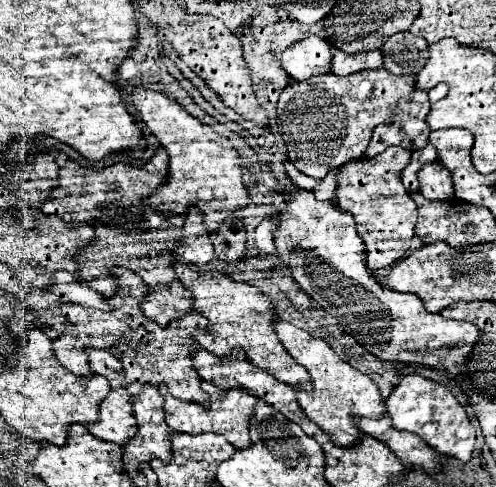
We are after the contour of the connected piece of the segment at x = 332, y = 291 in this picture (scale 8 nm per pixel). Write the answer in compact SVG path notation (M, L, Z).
M291 183L291 191L287 193L285 201L285 211L273 215L271 219L277 221L275 249L283 257L283 261L295 257L295 281L299 283L299 287L313 299L317 299L329 315L343 323L345 331L353 333L357 343L361 343L369 353L377 355L379 359L401 363L425 363L429 367L445 369L455 381L463 381L463 365L471 353L471 347L479 339L479 329L467 321L449 321L443 319L439 313L429 313L423 307L421 299L413 293L395 293L383 289L367 273L365 245L357 235L353 217L347 211L339 211L339 207L333 201L319 201L313 191L299 189L295 183Z

